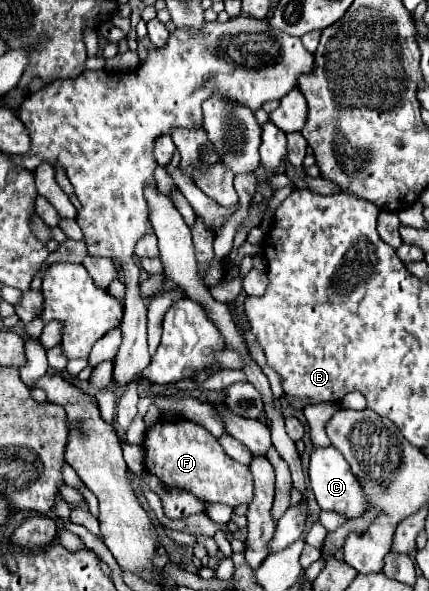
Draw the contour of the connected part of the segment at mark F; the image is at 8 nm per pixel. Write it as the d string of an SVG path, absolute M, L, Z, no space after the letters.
M159 418L151 428L145 430L145 472L157 476L165 486L185 490L197 496L201 502L221 502L231 508L249 504L253 498L253 476L247 466L231 460L219 440L211 436L203 426L179 418Z

